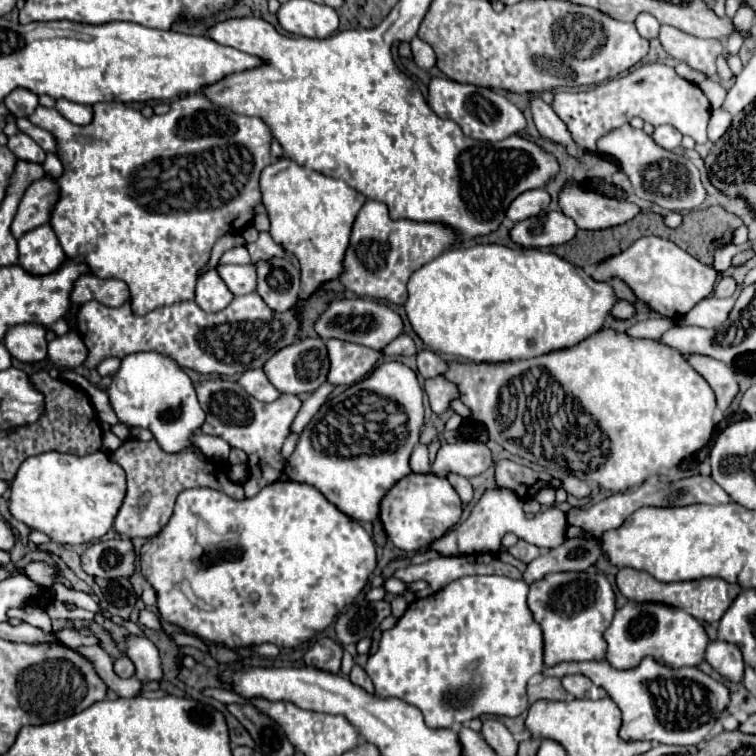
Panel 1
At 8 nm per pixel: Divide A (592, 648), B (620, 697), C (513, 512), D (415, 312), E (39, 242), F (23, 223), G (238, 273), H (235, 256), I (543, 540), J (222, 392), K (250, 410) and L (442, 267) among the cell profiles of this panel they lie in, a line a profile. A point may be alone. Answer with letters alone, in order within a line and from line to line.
A
B
C I
D L
E
F
G
H
J K

